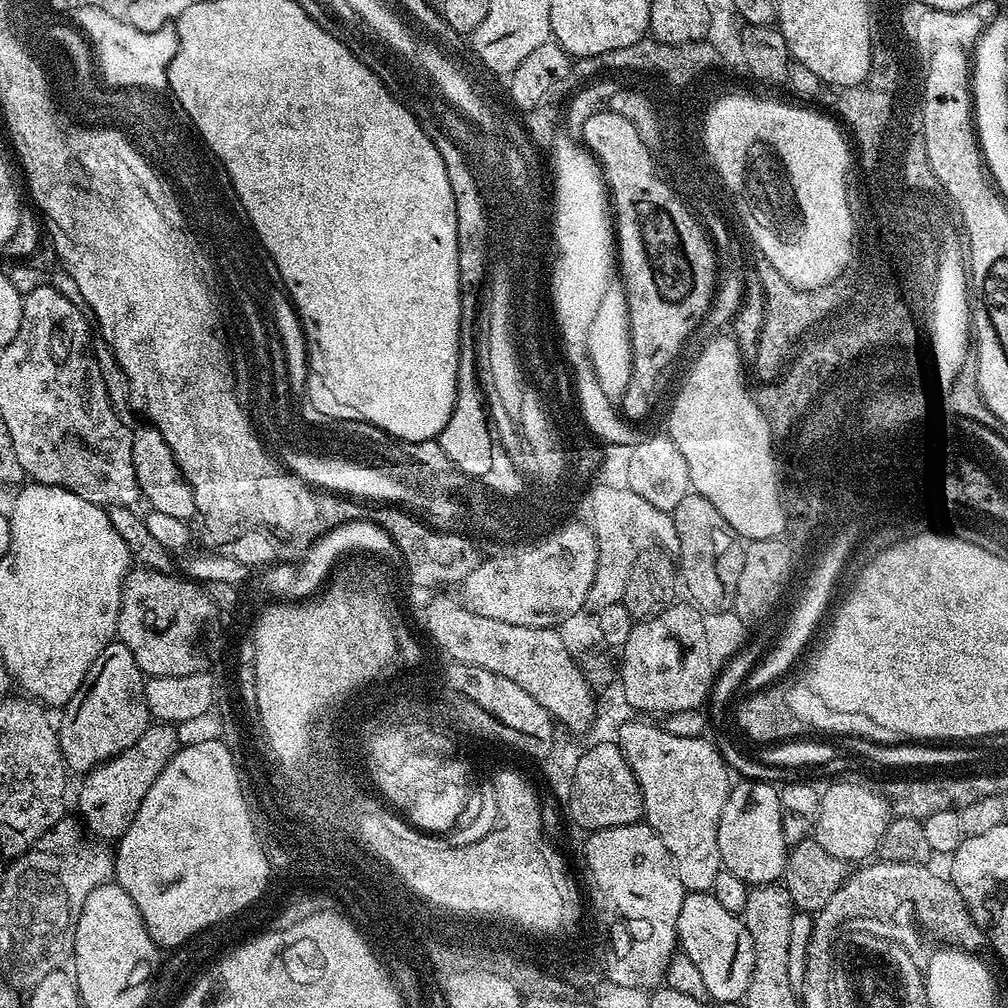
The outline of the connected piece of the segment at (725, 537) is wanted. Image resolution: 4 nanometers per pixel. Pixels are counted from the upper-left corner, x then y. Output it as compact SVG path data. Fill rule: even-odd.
M689 490L670 515L676 531L675 551L680 552L678 576L683 591L706 612L732 610L742 573L745 541L714 510L714 502L697 492Z

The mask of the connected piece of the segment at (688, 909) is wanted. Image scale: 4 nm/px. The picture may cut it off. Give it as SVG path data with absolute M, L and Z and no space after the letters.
M711 891L690 892L685 895L678 914L676 934L679 947L702 973L709 997L720 1004L743 1001L754 970L754 942L743 919L737 913L725 910Z

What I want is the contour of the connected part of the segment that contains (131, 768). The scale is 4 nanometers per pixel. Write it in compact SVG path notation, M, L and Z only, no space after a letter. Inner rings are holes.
M159 722L153 723L134 746L130 746L122 754L112 760L99 764L83 777L84 785L80 788L80 812L87 831L97 841L116 842L130 826L138 806L142 806L142 798L154 786L158 774L166 770L170 758L178 750L175 727Z

